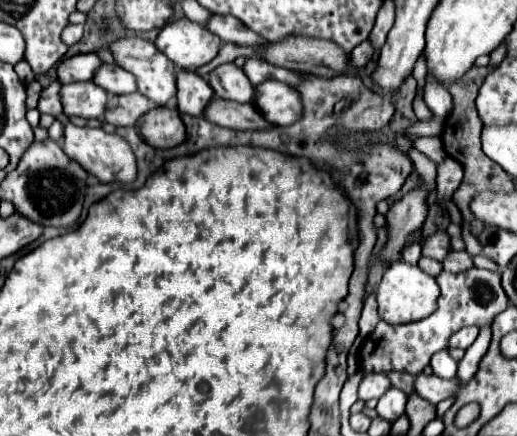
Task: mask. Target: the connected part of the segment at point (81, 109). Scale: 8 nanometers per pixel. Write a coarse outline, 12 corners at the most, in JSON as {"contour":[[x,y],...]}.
{"contour":[[93,81],[61,87],[67,117],[99,119],[107,93]]}

